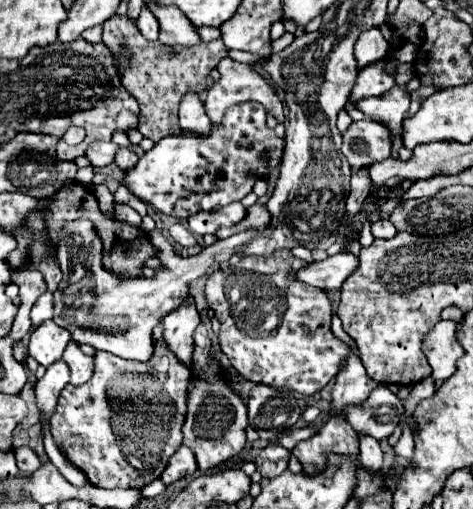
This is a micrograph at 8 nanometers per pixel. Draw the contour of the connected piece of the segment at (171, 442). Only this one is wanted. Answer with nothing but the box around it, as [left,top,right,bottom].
[51,323,191,489]

